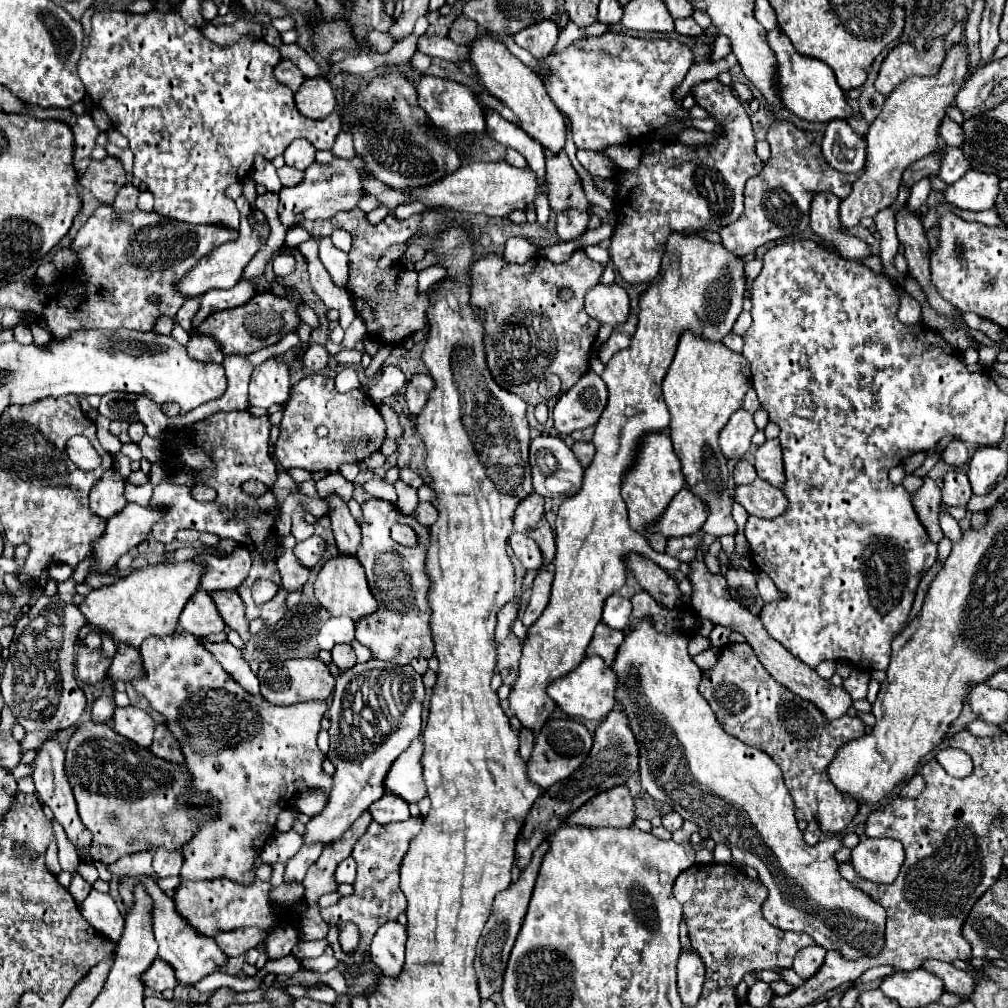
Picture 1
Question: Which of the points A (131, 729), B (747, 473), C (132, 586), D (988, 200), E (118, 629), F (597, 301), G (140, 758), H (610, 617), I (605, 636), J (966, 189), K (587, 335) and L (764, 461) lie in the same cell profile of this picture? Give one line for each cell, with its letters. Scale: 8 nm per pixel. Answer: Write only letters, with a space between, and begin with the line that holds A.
A
B
C E
D J
F
G
H
I
K
L

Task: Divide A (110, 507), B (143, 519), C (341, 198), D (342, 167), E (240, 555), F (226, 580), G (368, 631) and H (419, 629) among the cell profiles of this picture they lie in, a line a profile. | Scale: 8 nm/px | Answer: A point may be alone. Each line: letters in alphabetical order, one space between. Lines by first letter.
A
B
C D
E F
G H

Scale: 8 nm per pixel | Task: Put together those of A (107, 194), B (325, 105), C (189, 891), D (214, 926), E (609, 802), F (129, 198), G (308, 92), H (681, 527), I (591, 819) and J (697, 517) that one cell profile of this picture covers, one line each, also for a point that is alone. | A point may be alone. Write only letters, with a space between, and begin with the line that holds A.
A
B G
C D
E I
F
H J

